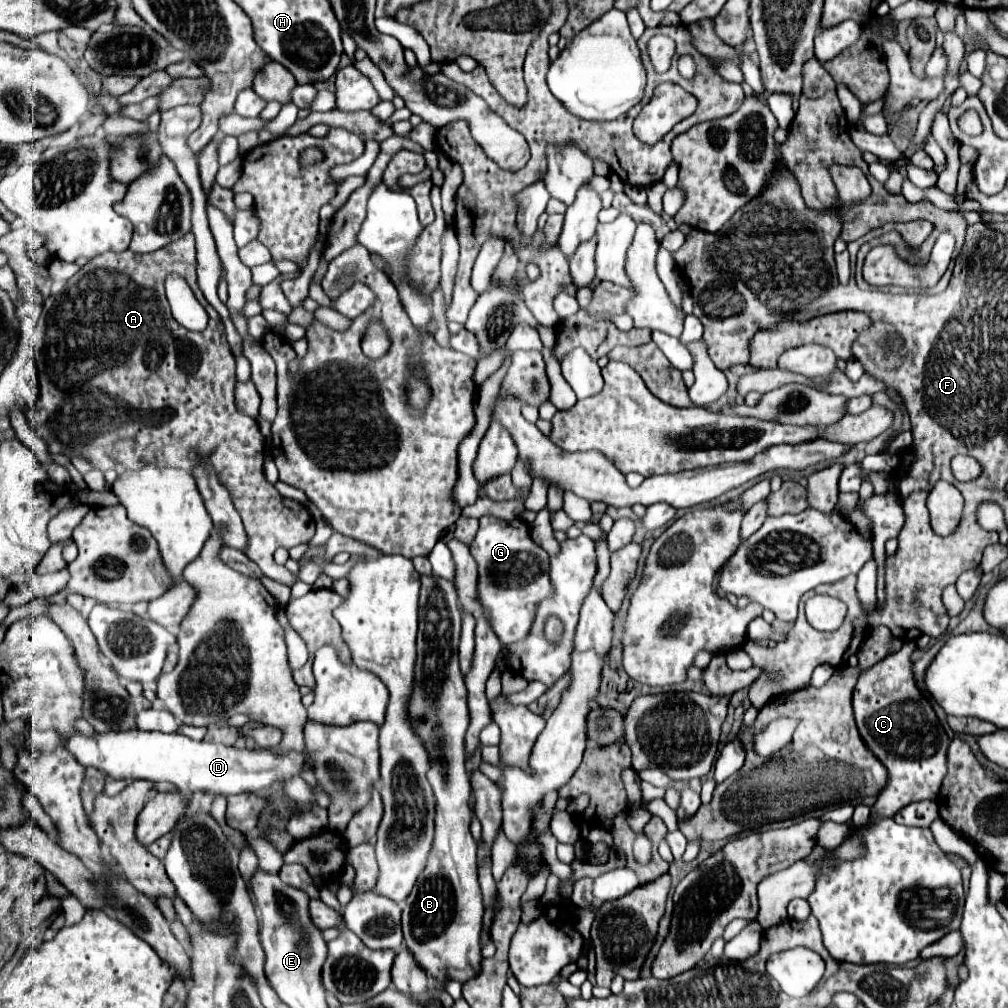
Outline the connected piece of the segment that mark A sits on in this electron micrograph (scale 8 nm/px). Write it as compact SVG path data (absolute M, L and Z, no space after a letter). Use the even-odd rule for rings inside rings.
M185 234L181 240L151 254L125 250L105 252L89 260L67 282L63 292L47 298L43 304L43 312L37 322L41 342L35 350L35 362L37 368L49 372L51 378L43 380L43 394L39 402L29 408L27 418L35 434L47 442L51 452L63 452L65 456L81 454L99 470L115 470L117 474L123 474L125 470L139 470L145 464L191 470L201 458L213 464L221 482L227 486L247 532L244 553L253 562L259 562L257 566L267 578L291 586L297 576L285 566L277 566L273 552L277 548L289 550L293 546L307 544L315 536L315 520L303 504L283 498L277 488L265 480L263 436L259 432L259 424L241 414L235 406L235 360L219 314L197 286L195 270L197 260L193 234ZM173 272L189 282L197 300L207 310L209 324L203 332L191 332L179 326L171 316L163 282Z

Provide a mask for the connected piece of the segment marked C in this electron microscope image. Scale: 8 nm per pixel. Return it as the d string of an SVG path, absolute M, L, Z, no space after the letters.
M905 644L901 650L889 654L885 660L877 662L873 668L861 672L855 692L853 692L853 712L857 730L865 742L865 746L873 752L873 756L885 766L887 770L887 784L877 796L877 802L871 806L871 816L875 818L889 818L899 812L903 806L921 800L935 800L941 788L941 782L947 774L947 748L949 736L945 734L943 726L939 724L935 710L929 698L917 688L913 676L913 660L911 654L915 652L915 644Z

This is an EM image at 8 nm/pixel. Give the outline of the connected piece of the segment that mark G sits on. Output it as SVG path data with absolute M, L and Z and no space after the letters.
M483 516L479 522L479 532L471 542L471 554L479 566L477 600L501 644L513 644L529 634L537 604L551 594L549 554L531 540L527 524L519 518L507 522L495 516Z

